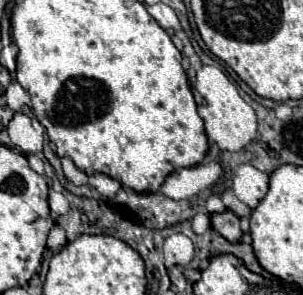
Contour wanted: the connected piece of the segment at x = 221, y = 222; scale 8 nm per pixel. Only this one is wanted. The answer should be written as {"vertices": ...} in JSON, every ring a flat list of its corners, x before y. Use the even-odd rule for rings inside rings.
{"vertices":[[223,211,223,213,213,213,211,215,211,227,221,233,227,241,235,243,241,239,243,231,239,225,239,217,233,211]]}

